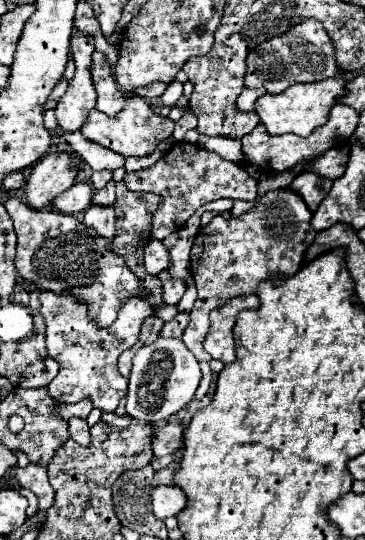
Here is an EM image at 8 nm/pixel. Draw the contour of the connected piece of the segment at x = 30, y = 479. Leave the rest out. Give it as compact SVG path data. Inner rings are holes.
M28 464L26 468L16 468L16 478L22 488L28 488L38 496L38 510L48 510L54 504L54 488L48 482L46 468Z

